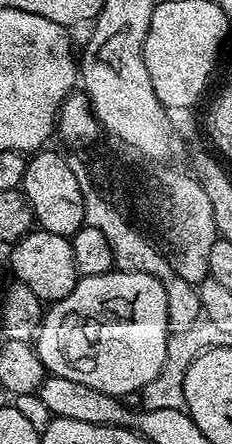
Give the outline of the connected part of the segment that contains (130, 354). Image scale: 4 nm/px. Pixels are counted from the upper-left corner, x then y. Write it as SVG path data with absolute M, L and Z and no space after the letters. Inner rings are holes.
M112 271L80 277L65 299L54 302L44 312L39 335L33 344L50 376L73 379L73 383L85 383L85 387L93 387L93 391L123 399L128 396L126 393L138 394L157 379L165 363L168 336L167 296L163 293L162 284L149 275Z

